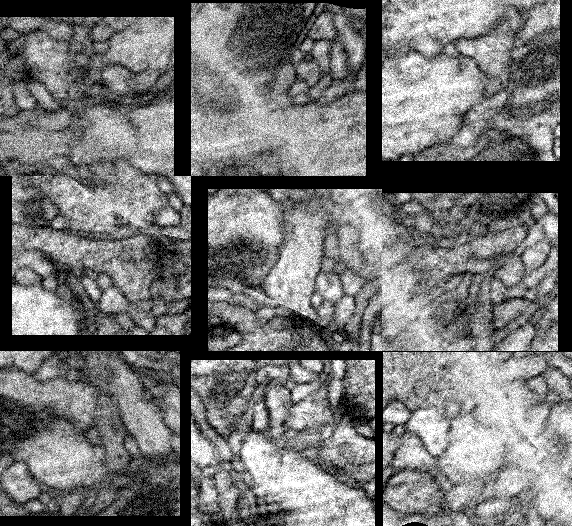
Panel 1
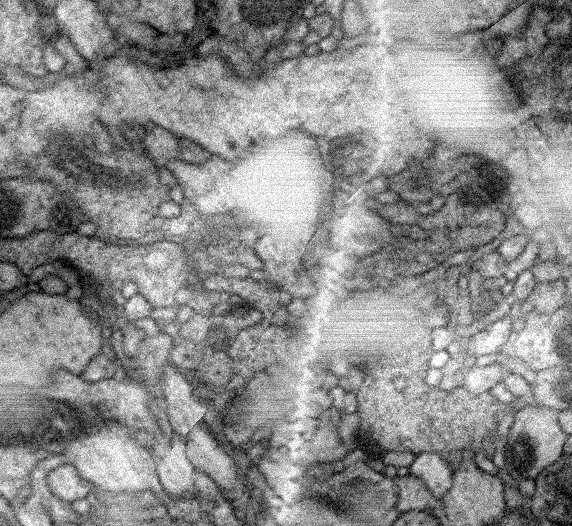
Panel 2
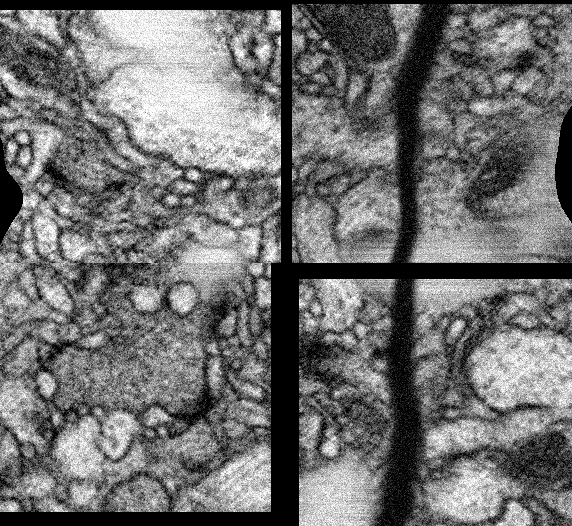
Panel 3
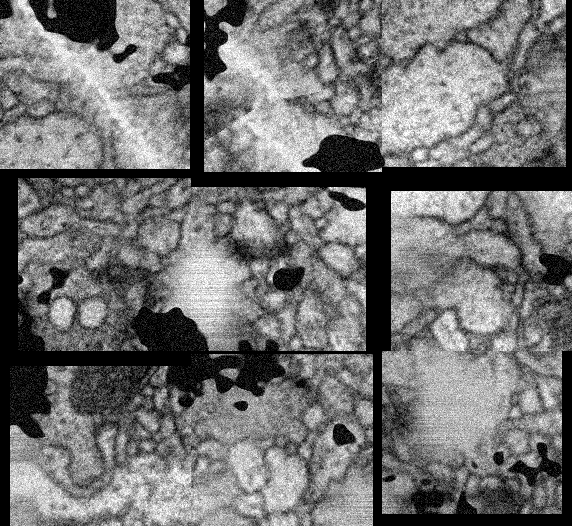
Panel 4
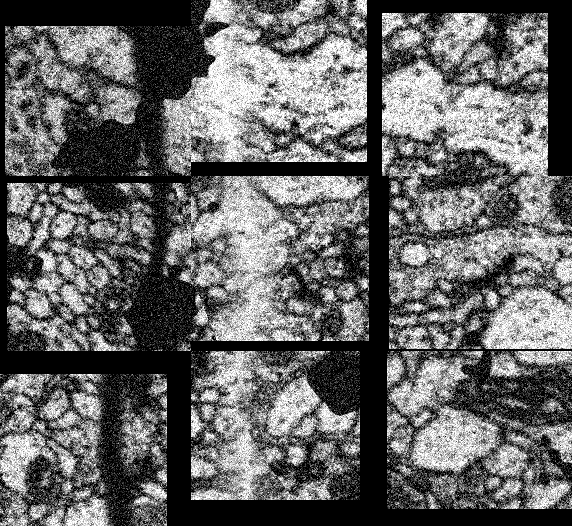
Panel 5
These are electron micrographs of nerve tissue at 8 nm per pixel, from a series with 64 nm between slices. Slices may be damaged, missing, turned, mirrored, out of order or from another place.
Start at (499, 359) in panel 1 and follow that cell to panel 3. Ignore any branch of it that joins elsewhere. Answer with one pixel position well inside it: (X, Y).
(82, 317)

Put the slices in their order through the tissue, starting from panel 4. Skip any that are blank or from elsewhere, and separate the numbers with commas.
4, 3, 1, 2, 5

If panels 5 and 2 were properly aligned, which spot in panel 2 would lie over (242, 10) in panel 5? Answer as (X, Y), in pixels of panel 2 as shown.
(292, 27)

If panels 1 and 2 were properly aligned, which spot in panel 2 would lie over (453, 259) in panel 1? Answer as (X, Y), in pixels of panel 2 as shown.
(431, 251)

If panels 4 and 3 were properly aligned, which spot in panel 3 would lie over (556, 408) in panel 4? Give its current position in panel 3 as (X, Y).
(247, 257)

